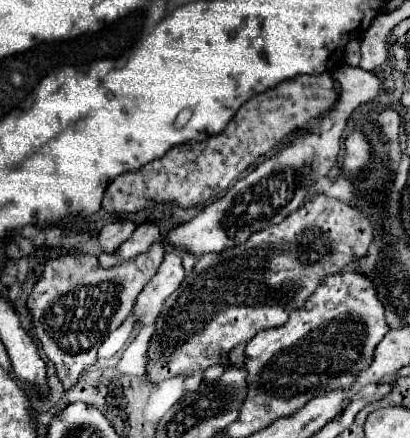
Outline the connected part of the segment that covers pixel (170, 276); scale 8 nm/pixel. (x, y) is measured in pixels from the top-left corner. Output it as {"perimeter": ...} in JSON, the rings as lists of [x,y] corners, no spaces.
{"perimeter":[[[177,250],[167,252],[163,256],[159,270],[149,280],[149,284],[143,288],[143,292],[139,294],[133,310],[137,310],[137,314],[141,314],[141,318],[145,318],[145,322],[155,322],[167,296],[173,294],[179,288],[179,284],[183,282],[183,278],[185,278],[183,272],[185,270],[183,270],[183,262],[181,262],[181,254]]]}

